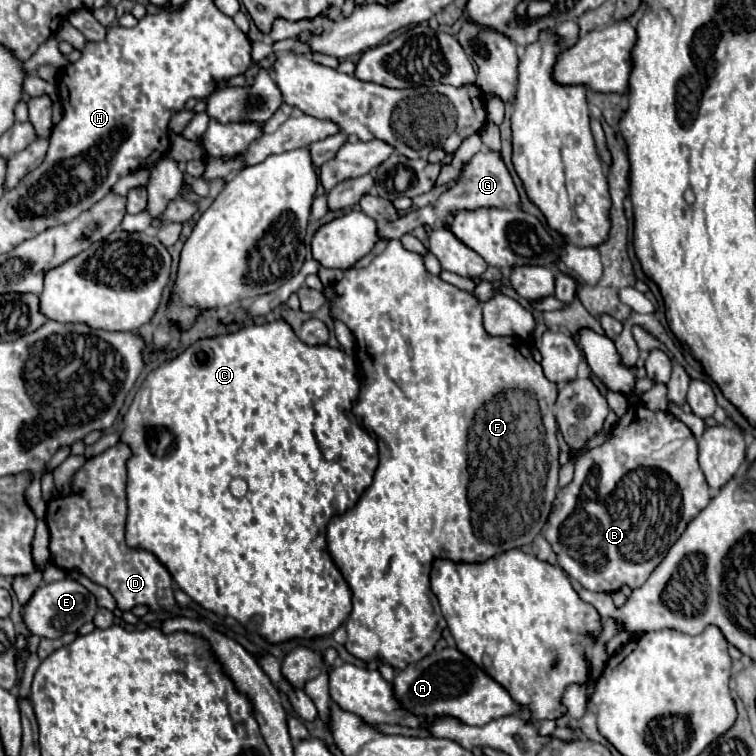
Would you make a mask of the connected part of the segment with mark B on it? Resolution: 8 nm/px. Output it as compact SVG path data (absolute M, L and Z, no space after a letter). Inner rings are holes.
M637 401L637 403L631 403L631 405L629 405L627 413L625 413L625 415L619 419L619 423L611 429L607 441L605 441L601 447L591 449L591 451L583 453L583 455L577 459L573 481L571 481L567 487L563 487L563 489L557 491L557 499L553 501L553 509L551 509L551 513L549 513L547 529L543 531L543 537L549 541L549 545L551 545L553 551L557 553L557 563L565 569L565 573L567 573L569 577L577 579L585 589L589 589L589 591L607 591L607 593L617 591L621 585L629 585L631 589L635 589L635 587L641 587L641 585L645 583L645 579L651 575L651 571L663 561L663 557L665 557L665 553L669 551L671 543L675 543L675 541L679 539L679 535L685 531L687 523L689 523L709 501L711 501L711 489L709 489L709 485L707 485L707 481L705 481L705 475L703 475L703 471L701 471L701 467L699 467L699 463L697 463L697 441L695 441L693 433L689 431L689 427L687 427L683 421L679 421L675 415L671 415L669 411L651 411L651 409L647 409L641 401ZM675 439L681 439L681 447L675 449L669 457L663 457L663 459L661 459L661 457L659 457L659 451L661 451L667 443L671 443L671 441L675 441Z

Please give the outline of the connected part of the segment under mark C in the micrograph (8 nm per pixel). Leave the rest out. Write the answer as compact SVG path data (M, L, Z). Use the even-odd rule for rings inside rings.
M271 321L265 325L247 325L235 333L199 339L189 345L183 353L173 359L163 361L153 369L141 387L137 389L129 411L123 417L121 441L131 447L131 457L127 461L127 518L125 540L133 549L151 551L157 561L161 561L171 573L173 581L203 609L217 615L235 617L241 625L251 631L261 633L269 643L281 643L289 639L311 639L333 633L351 613L351 589L329 557L327 543L323 539L327 523L341 511L351 509L361 493L371 485L373 473L377 469L377 443L375 439L357 423L351 413L351 405L359 393L357 361L341 349L331 349L329 345L305 345L293 335L293 329L285 321ZM233 477L243 477L249 485L249 493L237 499L229 491Z

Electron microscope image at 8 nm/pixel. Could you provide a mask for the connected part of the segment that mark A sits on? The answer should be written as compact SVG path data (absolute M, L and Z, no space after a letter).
M445 647L439 653L429 653L425 659L399 671L393 679L395 695L411 713L427 715L429 719L441 715L453 715L467 725L485 725L491 719L519 713L523 707L515 703L509 693L477 667L467 655L455 647Z

